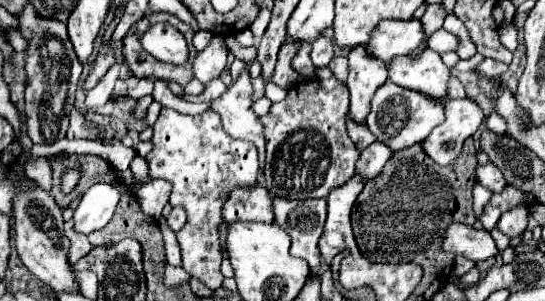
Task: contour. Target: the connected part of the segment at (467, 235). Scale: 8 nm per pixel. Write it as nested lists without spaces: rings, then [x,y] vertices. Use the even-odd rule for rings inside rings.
[[[449,223],[443,235],[443,251],[461,255],[471,261],[485,261],[497,255],[495,241],[489,231],[477,231],[463,223]]]

